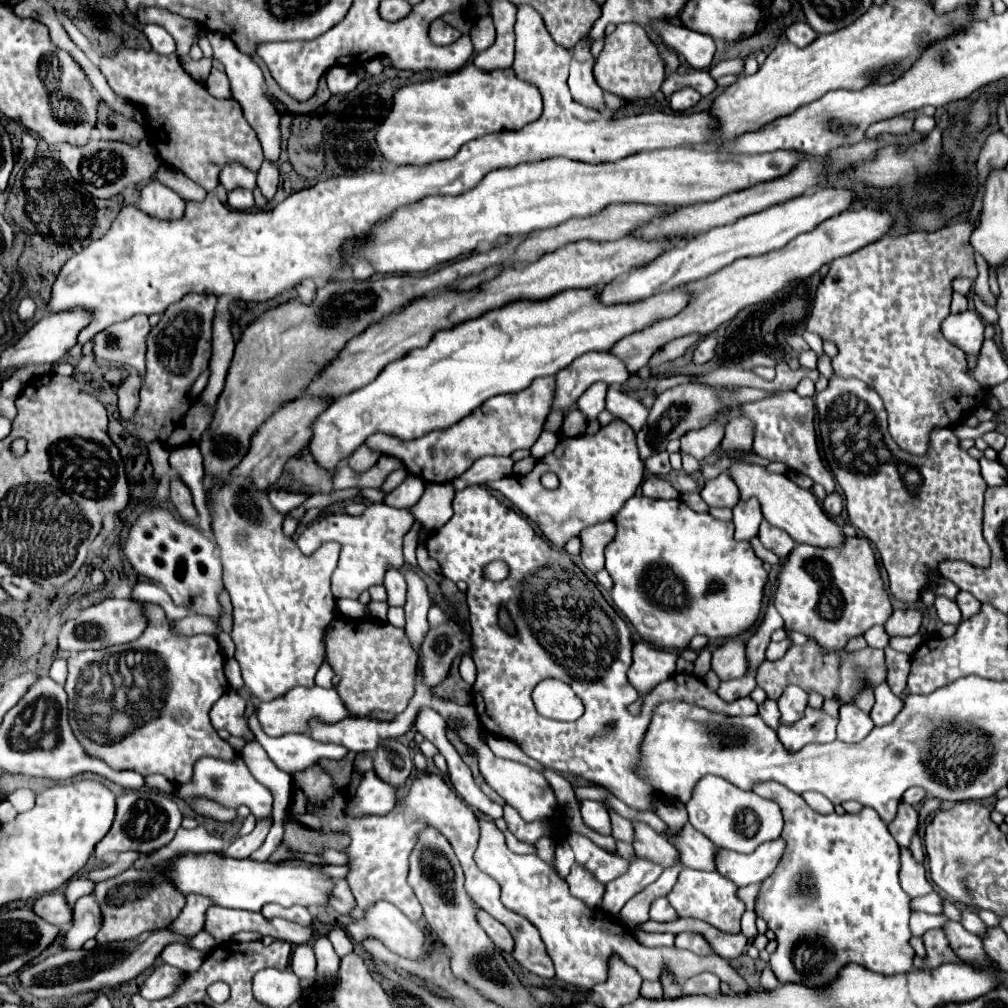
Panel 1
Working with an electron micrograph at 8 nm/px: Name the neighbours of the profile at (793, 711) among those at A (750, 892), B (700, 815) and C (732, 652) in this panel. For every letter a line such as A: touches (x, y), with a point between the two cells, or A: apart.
A: apart
B: apart
C: apart

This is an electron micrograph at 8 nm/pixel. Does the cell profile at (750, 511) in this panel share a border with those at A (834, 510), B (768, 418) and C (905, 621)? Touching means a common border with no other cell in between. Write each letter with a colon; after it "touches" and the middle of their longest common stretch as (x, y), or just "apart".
A: apart
B: apart
C: apart

